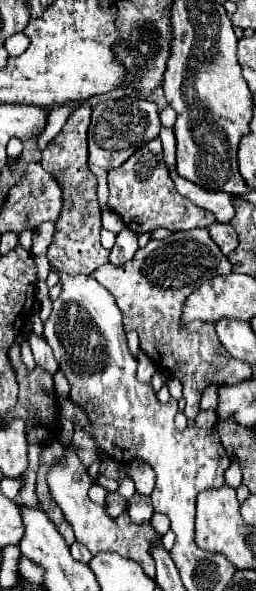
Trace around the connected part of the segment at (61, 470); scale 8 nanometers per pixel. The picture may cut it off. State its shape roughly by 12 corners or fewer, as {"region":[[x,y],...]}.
{"region":[[71,447],[49,469],[53,501],[93,555],[113,551],[155,573],[151,523],[109,519]]}

